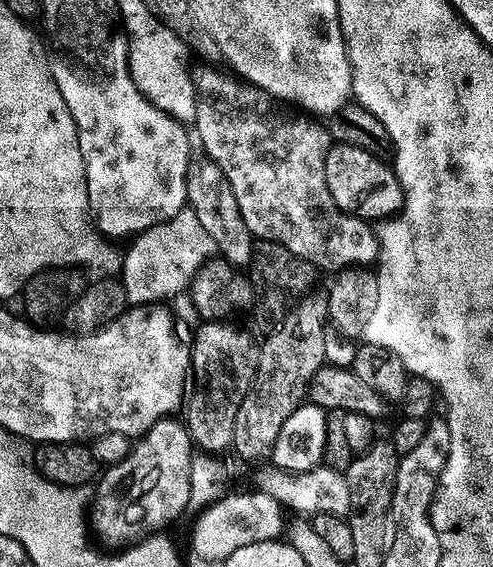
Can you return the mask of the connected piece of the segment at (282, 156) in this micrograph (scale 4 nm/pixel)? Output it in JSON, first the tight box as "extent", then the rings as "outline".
{"extent":[192,64,380,272],"outline":[[[210,64],[193,67],[196,116],[192,126],[198,129],[198,138],[206,149],[203,150],[205,157],[213,160],[220,172],[224,172],[232,188],[232,196],[236,196],[236,204],[240,204],[240,216],[244,216],[248,232],[255,239],[280,243],[315,268],[323,266],[326,270],[341,272],[347,268],[369,267],[369,262],[377,263],[380,258],[377,233],[369,230],[363,219],[345,214],[328,192],[328,184],[324,180],[324,160],[332,139],[327,127],[322,124],[317,126],[313,117],[298,112],[285,114],[282,111],[285,109],[269,94],[229,73],[221,74],[214,69],[218,68]]]}

